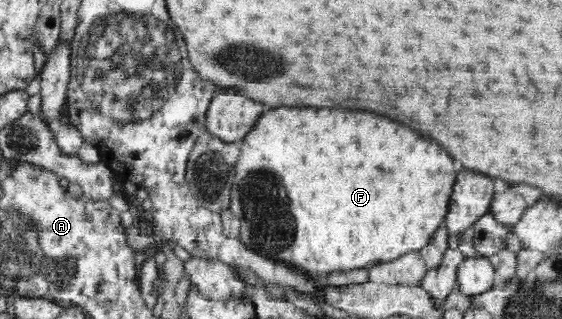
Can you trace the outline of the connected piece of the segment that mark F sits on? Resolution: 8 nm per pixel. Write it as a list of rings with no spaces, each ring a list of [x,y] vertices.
[[[280,107],[272,111],[264,111],[264,115],[256,121],[256,125],[248,131],[241,141],[240,158],[237,159],[235,179],[231,187],[231,204],[229,209],[241,222],[241,243],[258,255],[269,257],[286,265],[294,265],[296,269],[304,269],[312,275],[322,273],[346,272],[351,269],[367,270],[374,265],[394,261],[410,252],[418,252],[430,243],[432,234],[443,224],[450,233],[463,233],[464,230],[487,215],[490,203],[495,194],[492,181],[486,175],[472,173],[468,169],[460,171],[456,177],[452,157],[440,149],[440,145],[420,133],[408,129],[406,125],[394,123],[388,117],[364,111],[348,111],[348,109],[314,109],[314,107]]]

